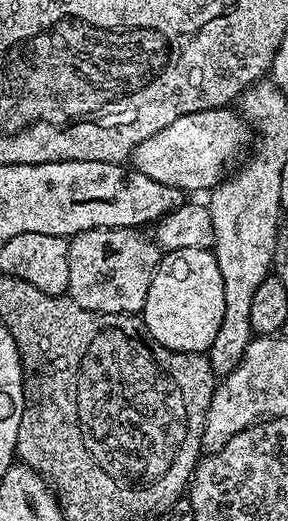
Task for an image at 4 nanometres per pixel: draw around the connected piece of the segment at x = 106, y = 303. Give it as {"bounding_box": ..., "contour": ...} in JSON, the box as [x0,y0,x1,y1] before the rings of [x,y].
{"bounding_box":[69,228,160,313],"contour":[[[93,228],[69,237],[69,297],[89,312],[141,313],[158,269],[160,249],[136,228]]]}

